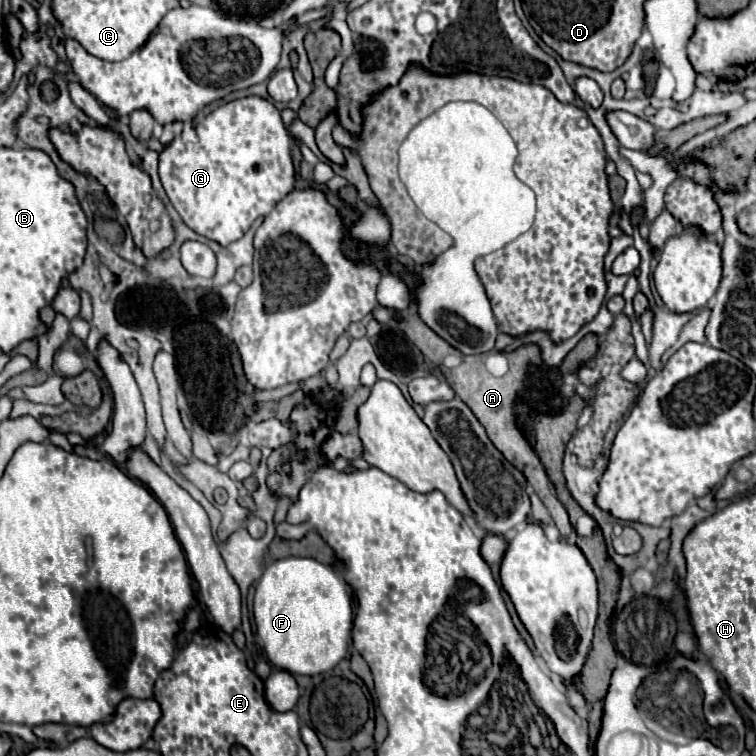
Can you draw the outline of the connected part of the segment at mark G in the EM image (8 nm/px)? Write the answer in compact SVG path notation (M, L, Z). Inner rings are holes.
M248 95L248 97L242 97L242 99L234 99L230 103L224 103L218 109L214 109L210 115L206 115L202 119L202 123L198 123L196 127L186 127L180 135L174 137L174 141L170 145L166 145L162 149L162 153L160 153L160 169L158 171L160 171L160 179L164 181L166 195L168 195L170 203L172 203L172 207L180 213L182 221L192 231L196 231L196 233L200 233L200 235L204 235L204 237L220 243L220 245L230 245L232 241L240 239L258 217L268 215L274 209L274 205L278 201L282 201L296 185L296 169L294 169L294 161L292 161L292 151L290 151L290 135L288 135L282 119L280 119L280 111L268 99L262 99L262 97L256 97L256 95Z

